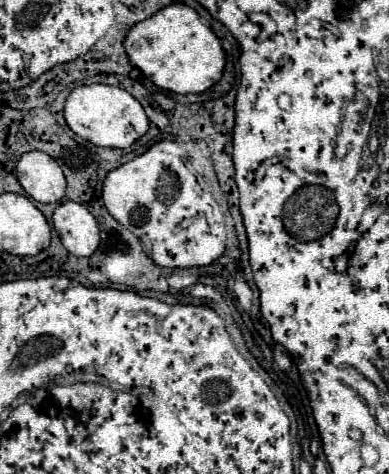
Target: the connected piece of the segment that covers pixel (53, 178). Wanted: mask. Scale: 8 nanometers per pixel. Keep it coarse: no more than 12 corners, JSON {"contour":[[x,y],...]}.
{"contour":[[45,152],[17,162],[17,180],[37,202],[65,194],[61,166]]}

